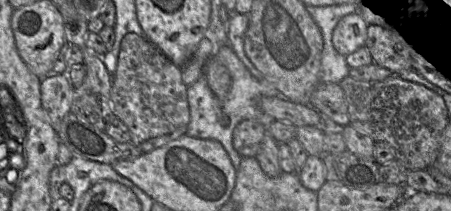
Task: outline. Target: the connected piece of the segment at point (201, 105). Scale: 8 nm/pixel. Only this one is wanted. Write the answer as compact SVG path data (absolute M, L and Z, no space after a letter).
M223 45L218 50L215 47L215 56L229 70L231 88L224 99L219 99L214 95L203 77L187 86L190 121L186 134L189 137L212 139L220 142L227 151L234 168L238 171L242 156L233 147L233 130L239 122L247 119L260 121L267 126L270 123L270 118L259 108L258 99L262 95L278 95L278 91L273 86L269 86L266 81L258 81L253 77L229 45Z

